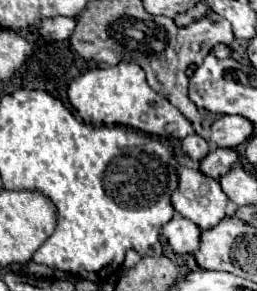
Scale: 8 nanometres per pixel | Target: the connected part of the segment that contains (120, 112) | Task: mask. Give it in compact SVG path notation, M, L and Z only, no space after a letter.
M118 63L106 69L92 69L76 77L68 87L68 99L80 113L84 123L90 125L128 125L150 135L184 139L192 135L192 123L176 111L160 93L152 91L146 83L146 73L136 63Z

